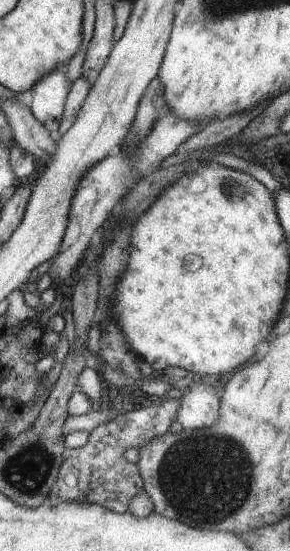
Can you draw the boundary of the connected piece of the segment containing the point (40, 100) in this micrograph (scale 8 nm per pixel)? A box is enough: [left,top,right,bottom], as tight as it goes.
[29,64,70,135]

